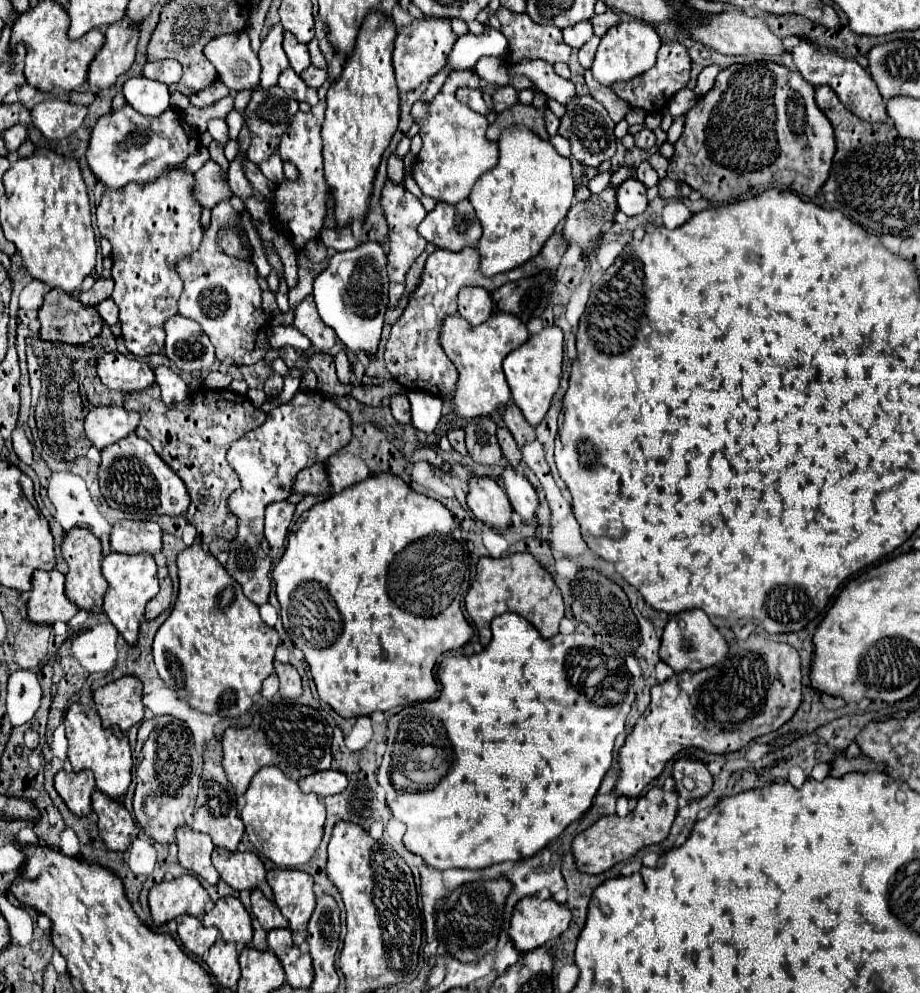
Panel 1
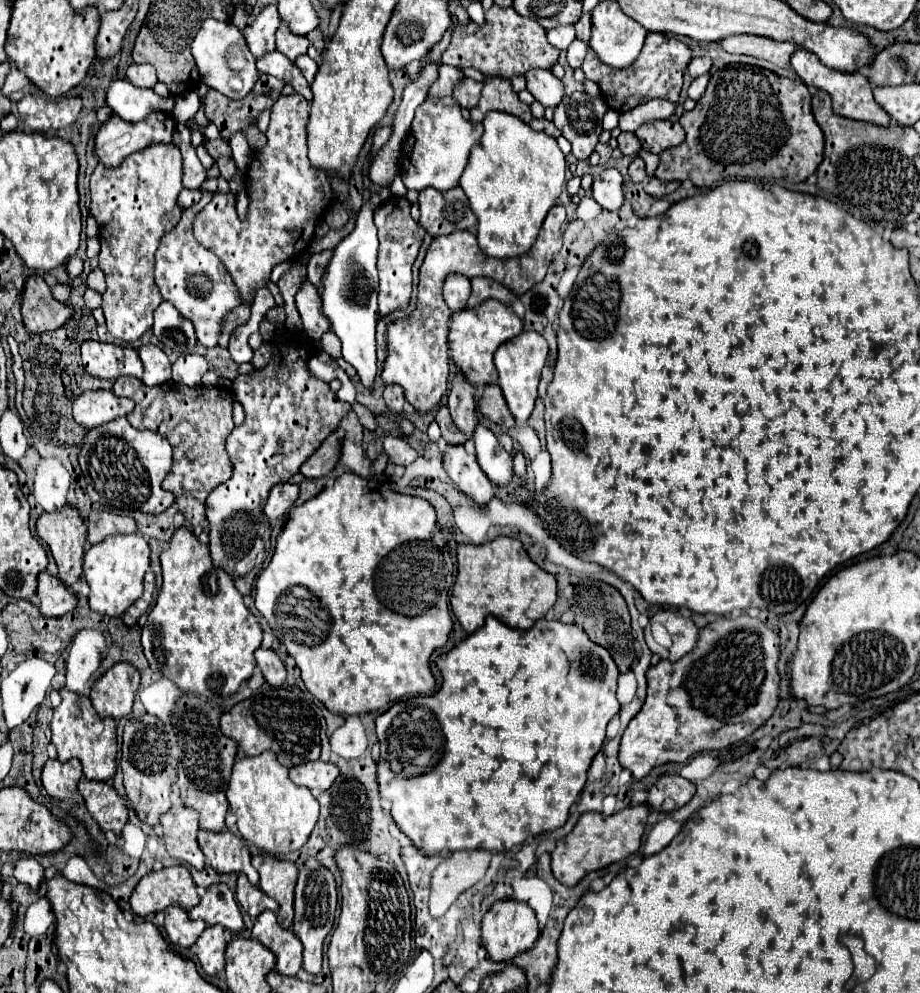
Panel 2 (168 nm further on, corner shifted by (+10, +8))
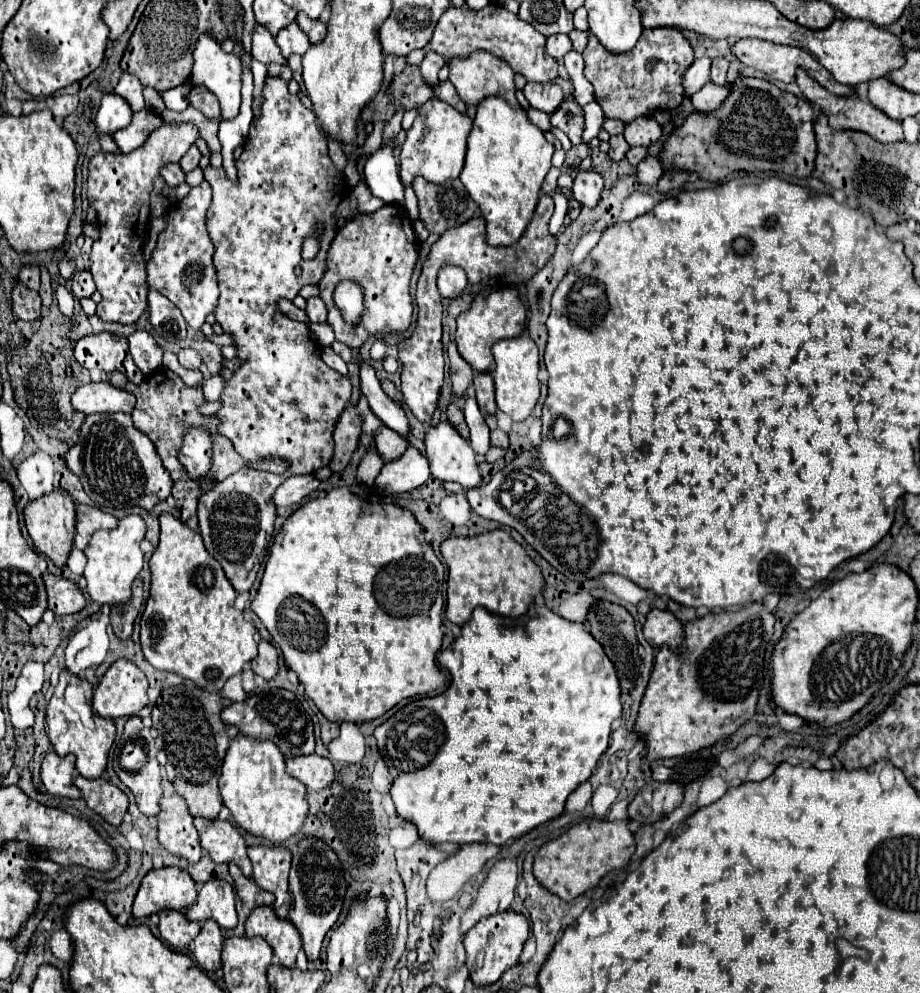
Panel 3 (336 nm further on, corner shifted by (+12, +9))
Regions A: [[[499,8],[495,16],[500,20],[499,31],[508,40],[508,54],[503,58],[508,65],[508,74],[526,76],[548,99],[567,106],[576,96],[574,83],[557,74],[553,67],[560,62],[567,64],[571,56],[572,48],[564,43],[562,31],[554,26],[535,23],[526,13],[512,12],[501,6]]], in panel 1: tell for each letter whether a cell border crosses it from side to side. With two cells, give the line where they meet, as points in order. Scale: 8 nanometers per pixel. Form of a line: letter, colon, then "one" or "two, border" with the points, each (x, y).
A: two, border (508, 66), (522, 59), (536, 58), (546, 60), (552, 66)

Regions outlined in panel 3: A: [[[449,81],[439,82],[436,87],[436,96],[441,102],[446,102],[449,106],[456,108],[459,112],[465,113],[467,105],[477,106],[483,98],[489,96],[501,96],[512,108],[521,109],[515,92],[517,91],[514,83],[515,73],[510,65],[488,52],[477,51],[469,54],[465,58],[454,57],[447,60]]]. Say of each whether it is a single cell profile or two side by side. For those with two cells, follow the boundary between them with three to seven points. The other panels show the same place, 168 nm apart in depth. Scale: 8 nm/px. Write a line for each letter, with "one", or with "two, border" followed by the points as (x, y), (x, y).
A: two, border (448, 81), (456, 93), (466, 105)

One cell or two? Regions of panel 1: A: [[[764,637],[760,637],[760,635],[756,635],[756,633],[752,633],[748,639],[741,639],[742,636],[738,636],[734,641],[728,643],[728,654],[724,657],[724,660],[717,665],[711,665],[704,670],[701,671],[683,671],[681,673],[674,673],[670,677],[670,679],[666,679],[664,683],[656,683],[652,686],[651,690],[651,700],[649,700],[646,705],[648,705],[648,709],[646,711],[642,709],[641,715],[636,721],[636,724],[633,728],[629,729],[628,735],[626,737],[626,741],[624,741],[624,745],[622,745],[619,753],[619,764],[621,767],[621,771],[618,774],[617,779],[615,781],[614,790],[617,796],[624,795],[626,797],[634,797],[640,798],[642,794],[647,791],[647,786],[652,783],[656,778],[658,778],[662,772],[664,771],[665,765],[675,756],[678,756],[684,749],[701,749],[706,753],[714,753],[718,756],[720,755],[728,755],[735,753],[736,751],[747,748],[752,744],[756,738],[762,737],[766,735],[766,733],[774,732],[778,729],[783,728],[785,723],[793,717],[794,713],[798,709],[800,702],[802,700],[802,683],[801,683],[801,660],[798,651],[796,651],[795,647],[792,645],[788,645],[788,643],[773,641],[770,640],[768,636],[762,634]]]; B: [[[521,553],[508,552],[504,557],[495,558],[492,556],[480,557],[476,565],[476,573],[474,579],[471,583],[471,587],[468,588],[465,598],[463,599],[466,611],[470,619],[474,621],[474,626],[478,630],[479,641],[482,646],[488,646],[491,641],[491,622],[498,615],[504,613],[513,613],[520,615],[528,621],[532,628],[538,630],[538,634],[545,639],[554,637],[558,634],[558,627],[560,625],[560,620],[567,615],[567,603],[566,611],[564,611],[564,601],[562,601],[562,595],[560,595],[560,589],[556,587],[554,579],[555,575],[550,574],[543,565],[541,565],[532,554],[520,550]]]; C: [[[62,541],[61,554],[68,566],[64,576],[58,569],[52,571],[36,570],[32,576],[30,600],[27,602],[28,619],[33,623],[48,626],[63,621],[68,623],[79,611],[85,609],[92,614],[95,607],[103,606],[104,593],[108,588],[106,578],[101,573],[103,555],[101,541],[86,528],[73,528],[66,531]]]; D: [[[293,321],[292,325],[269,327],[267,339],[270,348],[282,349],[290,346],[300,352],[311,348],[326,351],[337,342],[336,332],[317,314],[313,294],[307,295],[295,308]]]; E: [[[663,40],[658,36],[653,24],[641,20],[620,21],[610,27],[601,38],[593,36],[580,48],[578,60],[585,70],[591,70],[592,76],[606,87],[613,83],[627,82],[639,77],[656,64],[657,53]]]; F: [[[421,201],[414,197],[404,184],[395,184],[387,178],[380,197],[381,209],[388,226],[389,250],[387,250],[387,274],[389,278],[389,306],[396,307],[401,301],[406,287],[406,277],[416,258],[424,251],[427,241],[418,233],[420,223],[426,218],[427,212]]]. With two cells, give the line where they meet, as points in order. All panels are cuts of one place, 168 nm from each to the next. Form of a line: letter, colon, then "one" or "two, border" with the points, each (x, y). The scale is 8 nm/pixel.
A: one
B: one
C: two, border (65, 576), (64, 592), (79, 608)
D: two, border (293, 323), (311, 342), (313, 347)
E: two, border (601, 38), (594, 53), (591, 69)
F: one

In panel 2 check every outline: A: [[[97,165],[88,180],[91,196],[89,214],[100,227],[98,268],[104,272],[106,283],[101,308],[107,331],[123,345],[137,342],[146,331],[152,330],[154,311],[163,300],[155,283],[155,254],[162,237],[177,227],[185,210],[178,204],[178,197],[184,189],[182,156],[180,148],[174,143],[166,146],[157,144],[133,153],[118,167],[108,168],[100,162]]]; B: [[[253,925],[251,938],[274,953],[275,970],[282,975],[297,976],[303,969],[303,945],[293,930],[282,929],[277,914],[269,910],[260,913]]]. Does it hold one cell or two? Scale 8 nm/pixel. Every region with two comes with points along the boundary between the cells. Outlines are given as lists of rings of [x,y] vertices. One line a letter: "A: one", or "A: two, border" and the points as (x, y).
A: one
B: one

